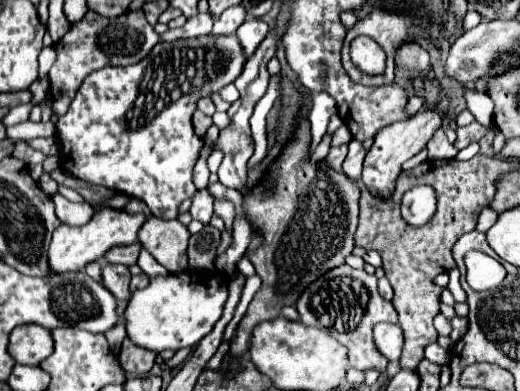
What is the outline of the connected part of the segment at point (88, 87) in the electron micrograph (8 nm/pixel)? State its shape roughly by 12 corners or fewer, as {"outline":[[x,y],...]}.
{"outline":[[237,36],[159,42],[89,74],[61,166],[173,220],[193,198],[197,100]]}

